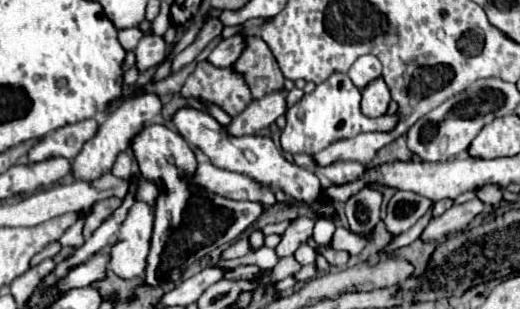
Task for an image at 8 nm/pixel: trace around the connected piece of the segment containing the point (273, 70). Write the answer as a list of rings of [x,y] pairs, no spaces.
[[[245,35],[245,49],[233,63],[233,69],[243,75],[253,99],[261,99],[283,89],[283,73],[279,71],[271,49],[261,37]]]

